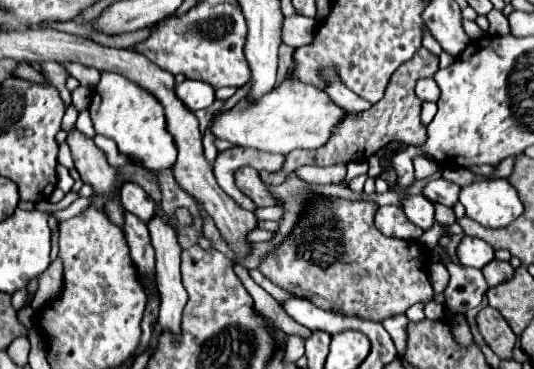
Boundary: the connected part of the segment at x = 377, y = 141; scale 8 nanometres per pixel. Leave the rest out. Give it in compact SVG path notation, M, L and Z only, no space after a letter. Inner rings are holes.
M420 47L414 57L408 63L402 63L398 71L392 75L384 97L372 105L368 111L362 113L348 113L332 131L332 139L324 147L312 149L312 151L292 151L286 155L286 161L282 169L270 173L260 171L260 179L266 187L276 187L286 181L290 173L294 173L302 165L336 165L336 163L350 163L350 161L368 161L374 153L378 153L382 147L386 147L390 141L402 141L408 145L422 145L426 139L426 127L420 121L422 111L422 99L416 95L414 85L418 79L432 77L438 71L438 57L430 53L428 49Z

